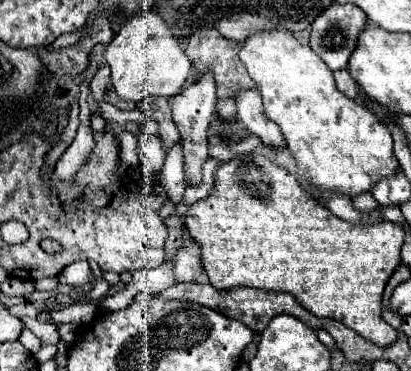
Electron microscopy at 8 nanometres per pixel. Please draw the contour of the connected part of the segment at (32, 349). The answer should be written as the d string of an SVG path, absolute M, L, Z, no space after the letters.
M24 328L22 330L22 334L20 334L20 338L18 338L24 347L30 352L32 355L35 354L41 347L41 341L37 338L28 328Z

